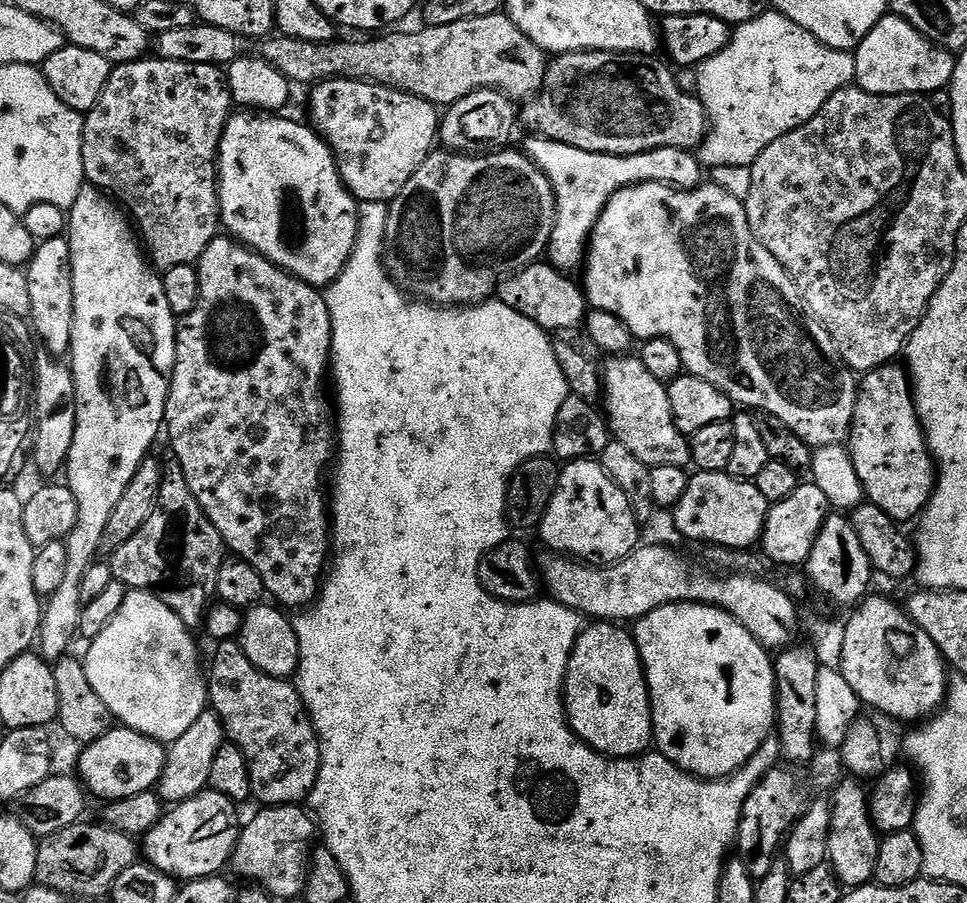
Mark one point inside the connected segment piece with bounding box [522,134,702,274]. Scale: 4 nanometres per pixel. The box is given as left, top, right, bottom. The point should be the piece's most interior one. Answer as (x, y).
(583, 182)

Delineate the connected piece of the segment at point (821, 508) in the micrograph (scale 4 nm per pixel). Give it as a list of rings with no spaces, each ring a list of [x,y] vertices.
[[[797,483],[790,498],[782,498],[782,502],[769,507],[758,548],[764,551],[766,559],[773,560],[784,568],[796,568],[799,564],[800,567],[807,565],[810,550],[814,550],[814,538],[818,538],[818,530],[822,530],[829,514],[830,505],[826,494],[822,494],[822,490],[818,490],[816,484]]]

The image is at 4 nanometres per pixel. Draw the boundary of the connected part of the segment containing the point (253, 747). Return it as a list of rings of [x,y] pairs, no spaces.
[[[221,640],[215,645],[216,653],[212,656],[212,669],[207,669],[206,683],[208,685],[208,703],[211,711],[215,712],[216,717],[222,722],[224,727],[224,735],[234,746],[238,746],[238,750],[242,750],[242,754],[246,758],[246,766],[250,770],[250,786],[252,787],[253,797],[264,806],[274,804],[298,804],[303,805],[309,799],[314,790],[314,786],[318,782],[318,770],[320,769],[320,739],[316,737],[316,728],[312,724],[311,718],[308,716],[306,706],[302,702],[300,693],[295,683],[288,680],[279,680],[270,674],[266,674],[262,670],[258,670],[258,666],[254,666],[254,662],[250,662],[250,658],[246,658],[246,654],[240,648],[236,640]]]

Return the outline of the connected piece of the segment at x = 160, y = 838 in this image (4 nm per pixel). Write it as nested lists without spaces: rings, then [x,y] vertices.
[[[199,792],[181,804],[171,805],[142,838],[142,856],[159,872],[177,881],[197,880],[223,873],[229,867],[240,837],[241,809],[226,794]]]

